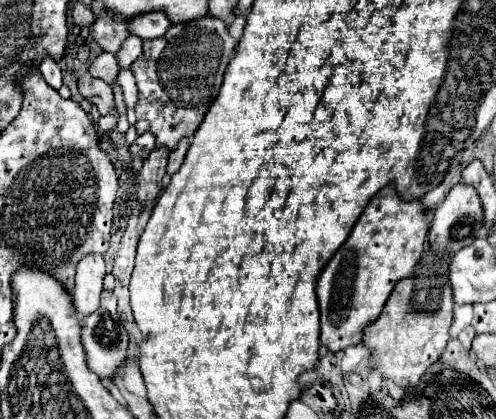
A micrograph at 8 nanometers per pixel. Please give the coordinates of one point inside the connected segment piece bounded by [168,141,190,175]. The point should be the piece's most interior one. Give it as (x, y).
(177, 156)

